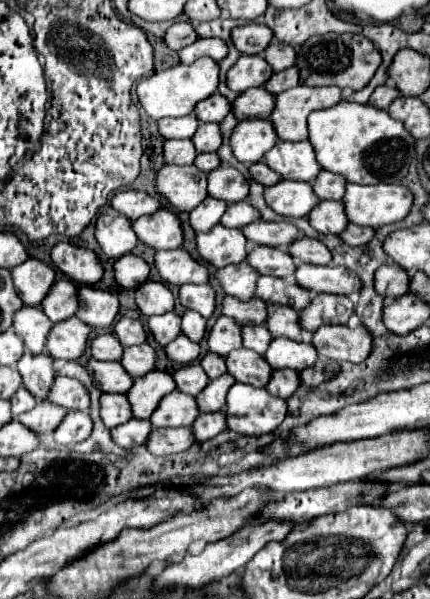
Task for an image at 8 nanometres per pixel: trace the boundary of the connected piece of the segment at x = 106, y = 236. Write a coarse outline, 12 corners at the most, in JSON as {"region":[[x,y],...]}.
{"region":[[112,206],[96,220],[108,258],[138,244],[132,222]]}

